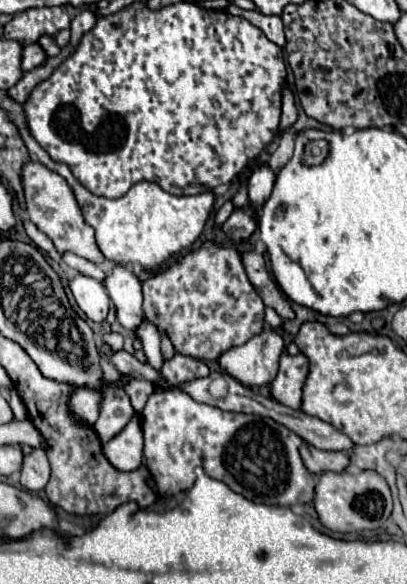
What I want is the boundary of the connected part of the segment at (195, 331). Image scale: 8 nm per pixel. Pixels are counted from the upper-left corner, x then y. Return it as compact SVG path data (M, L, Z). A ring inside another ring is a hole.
M205 242L199 250L181 256L169 268L157 272L143 284L143 312L149 322L153 322L159 332L167 332L175 352L193 356L199 360L217 360L219 354L233 346L245 344L251 336L263 330L263 300L249 284L245 270L241 268L241 254L235 248L221 248L213 242Z

